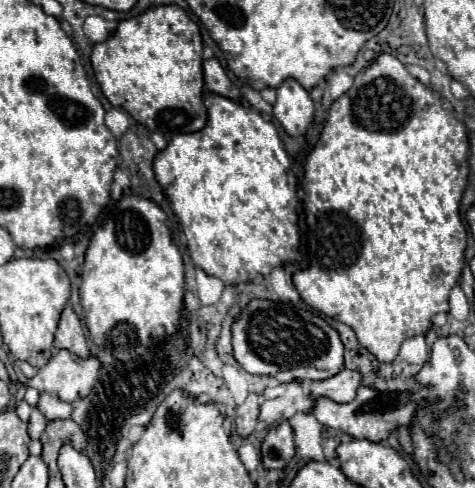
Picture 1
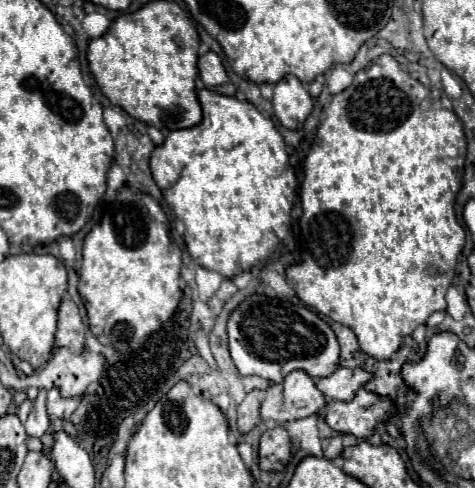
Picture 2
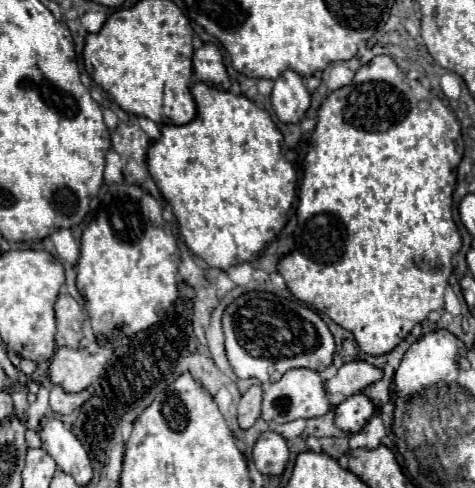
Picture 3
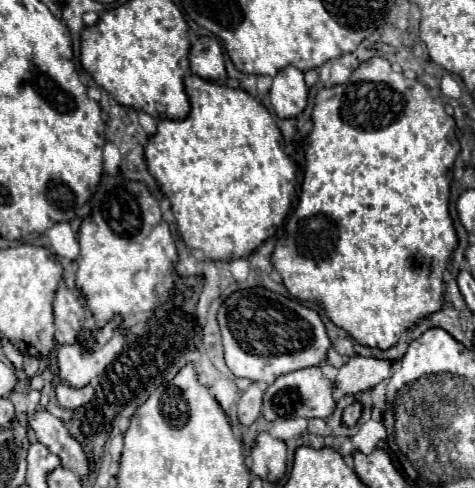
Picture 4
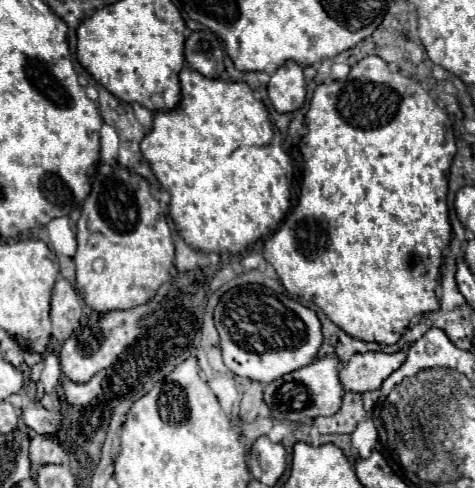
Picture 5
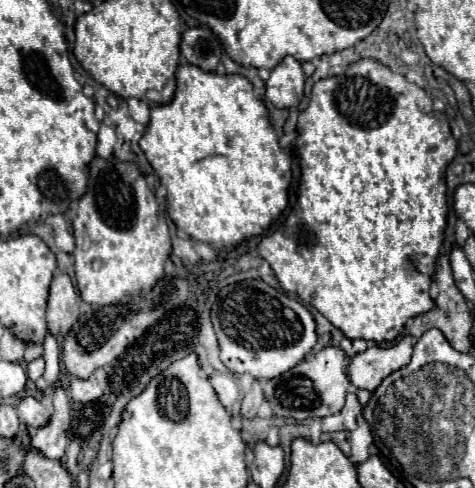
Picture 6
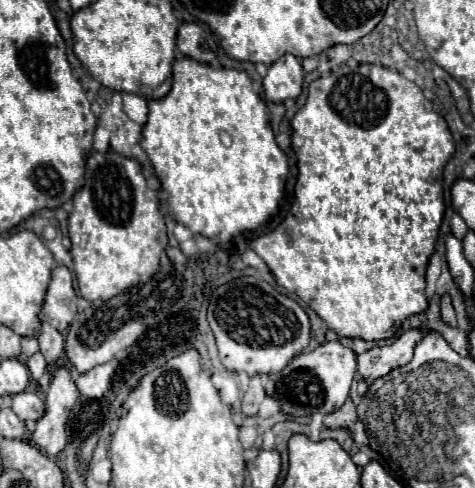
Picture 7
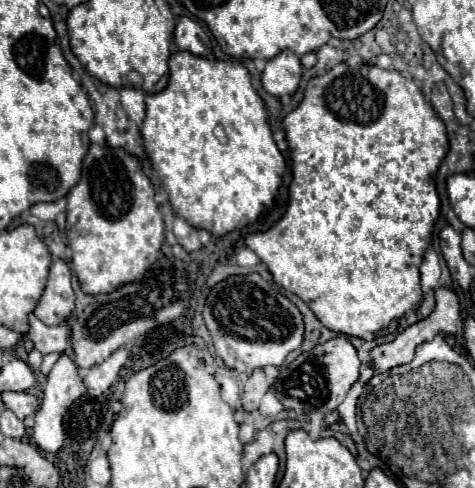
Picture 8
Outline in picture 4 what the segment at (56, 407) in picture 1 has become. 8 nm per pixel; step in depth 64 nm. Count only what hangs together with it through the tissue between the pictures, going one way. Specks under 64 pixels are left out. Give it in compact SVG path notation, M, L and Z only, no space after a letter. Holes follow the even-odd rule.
M58 382L56 390L54 390L54 402L64 410L76 410L76 408L84 406L86 402L90 402L92 396L94 396L92 386L84 386L84 388L76 390L64 382Z

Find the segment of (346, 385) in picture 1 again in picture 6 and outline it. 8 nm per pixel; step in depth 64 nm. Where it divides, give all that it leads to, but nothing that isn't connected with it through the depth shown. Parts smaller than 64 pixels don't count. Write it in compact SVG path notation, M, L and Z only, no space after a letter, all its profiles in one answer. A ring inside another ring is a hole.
M406 336L392 348L368 348L366 352L350 358L346 376L352 386L374 392L380 380L384 380L384 376L392 374L394 370L406 366L410 356L412 356L412 338Z

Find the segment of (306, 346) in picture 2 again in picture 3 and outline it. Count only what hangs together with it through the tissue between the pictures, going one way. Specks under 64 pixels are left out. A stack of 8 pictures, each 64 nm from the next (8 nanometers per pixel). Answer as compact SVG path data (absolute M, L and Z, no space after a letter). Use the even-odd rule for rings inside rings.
M246 292L232 302L222 318L228 360L238 378L276 382L292 368L322 372L332 364L336 344L326 322L298 300L286 300L268 292Z

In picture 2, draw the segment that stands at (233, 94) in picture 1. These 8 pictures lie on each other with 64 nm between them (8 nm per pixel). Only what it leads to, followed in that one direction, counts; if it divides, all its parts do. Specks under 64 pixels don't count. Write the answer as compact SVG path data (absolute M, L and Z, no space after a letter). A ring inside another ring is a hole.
M214 52L202 54L198 60L198 70L200 70L200 80L204 82L204 86L208 90L216 90L216 92L222 92L228 96L236 94L236 90L222 90L224 84L228 82L228 74L226 74L218 54L214 54Z

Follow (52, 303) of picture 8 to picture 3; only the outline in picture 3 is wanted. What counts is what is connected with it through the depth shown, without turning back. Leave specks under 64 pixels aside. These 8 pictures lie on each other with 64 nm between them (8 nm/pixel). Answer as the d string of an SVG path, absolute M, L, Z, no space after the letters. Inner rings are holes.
M60 294L54 310L56 310L56 324L58 324L56 344L78 348L82 340L82 322L84 322L80 304L70 294Z

